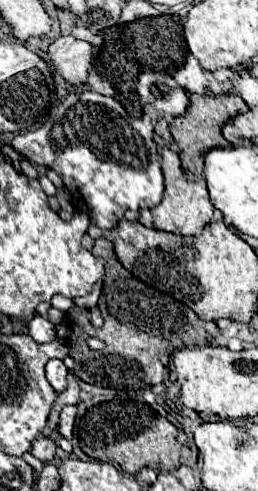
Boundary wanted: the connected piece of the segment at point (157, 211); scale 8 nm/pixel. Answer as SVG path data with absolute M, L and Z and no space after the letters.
M172 149L162 151L162 173L164 173L164 197L150 209L140 212L138 221L145 227L176 233L176 235L200 235L204 225L212 221L214 205L208 199L208 189L204 177L201 181L188 181L180 169L180 159Z

